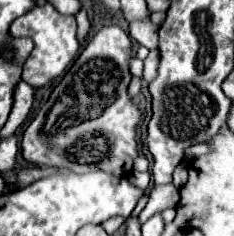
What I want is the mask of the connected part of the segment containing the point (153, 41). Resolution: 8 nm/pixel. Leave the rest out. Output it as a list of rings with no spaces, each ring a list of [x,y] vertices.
[[[140,20],[140,22],[130,22],[130,36],[140,42],[142,46],[146,46],[148,50],[156,50],[158,48],[158,26],[152,24],[152,20]]]

